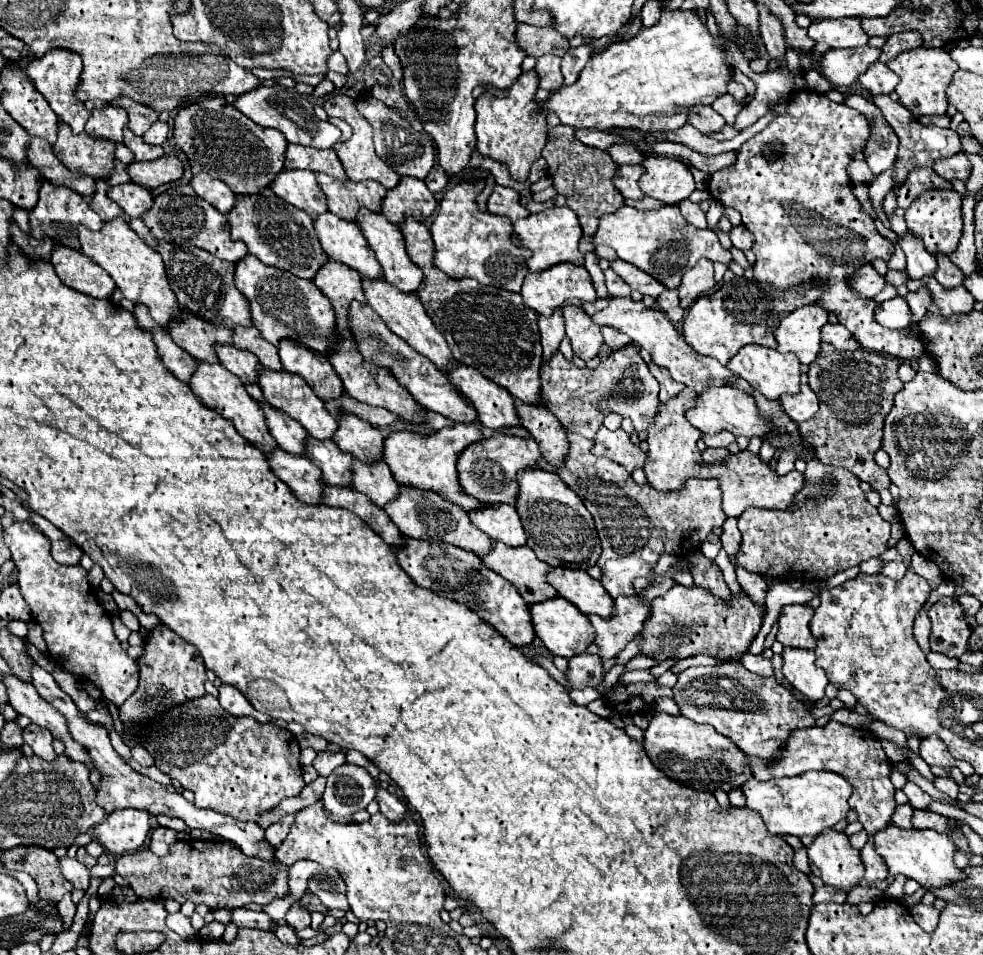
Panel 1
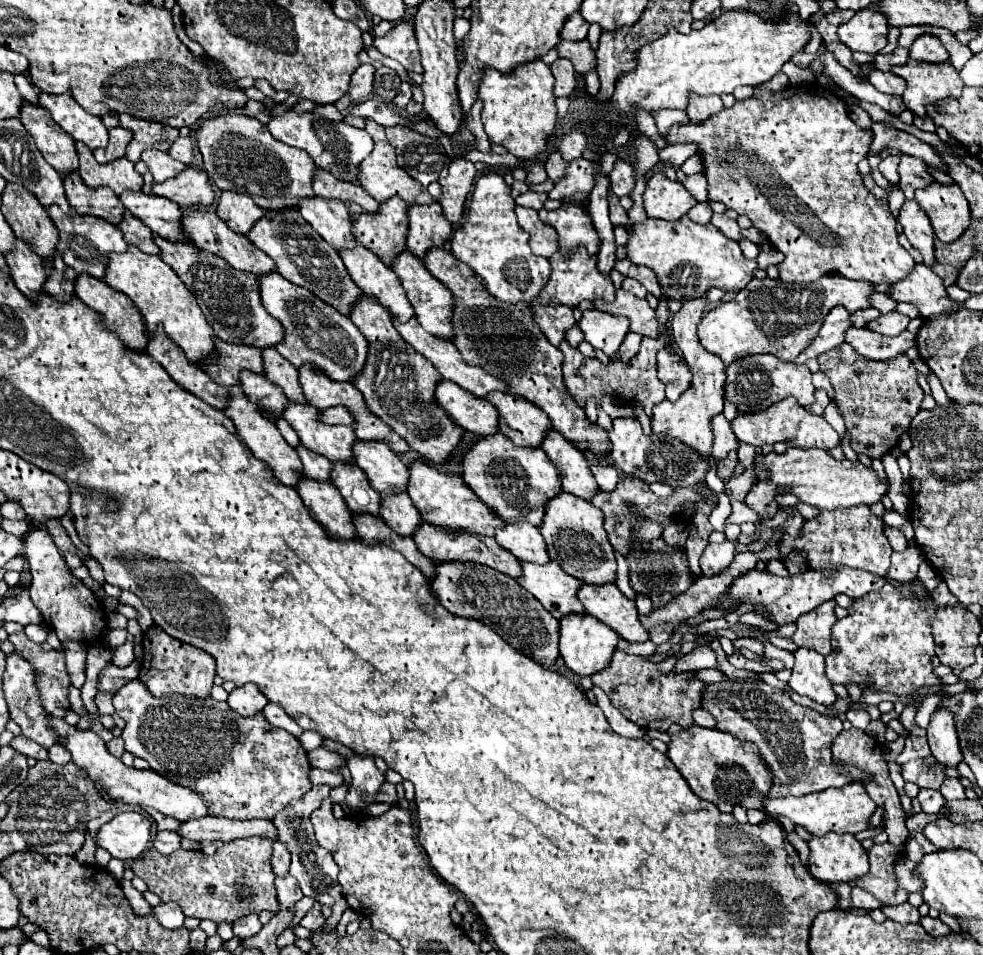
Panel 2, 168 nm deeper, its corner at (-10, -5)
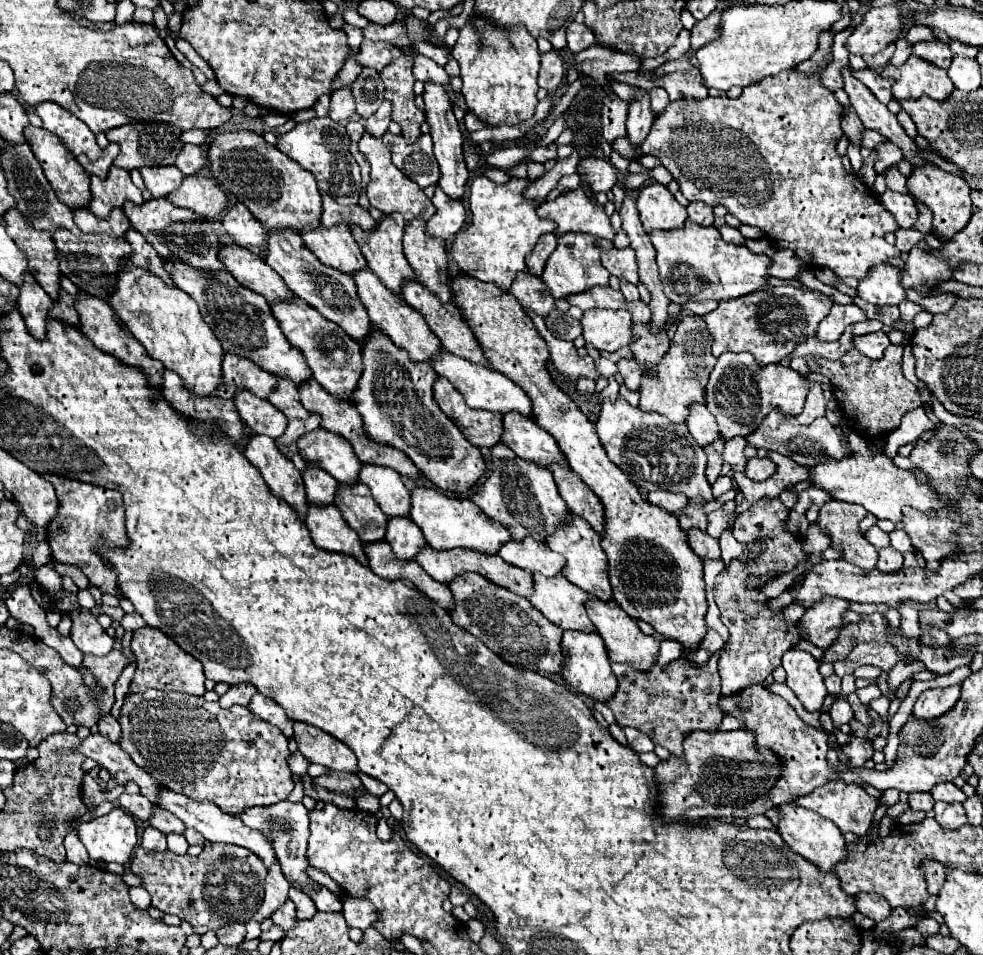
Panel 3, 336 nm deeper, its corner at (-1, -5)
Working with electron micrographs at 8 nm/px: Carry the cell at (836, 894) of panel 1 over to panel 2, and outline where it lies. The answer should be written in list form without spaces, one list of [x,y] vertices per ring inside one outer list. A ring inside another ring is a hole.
[[[852,889],[852,905],[854,907],[860,907],[860,909],[868,909],[868,911],[872,911],[872,909],[882,909],[884,907],[884,903],[880,903],[874,895],[870,895],[870,893],[866,893],[864,889]]]

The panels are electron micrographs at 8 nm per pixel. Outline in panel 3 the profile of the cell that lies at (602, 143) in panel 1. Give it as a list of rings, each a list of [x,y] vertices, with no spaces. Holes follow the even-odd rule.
[[[549,143],[549,145],[543,145],[543,147],[535,147],[533,153],[531,153],[531,159],[533,161],[539,161],[539,163],[545,163],[549,159],[557,159],[557,143]]]

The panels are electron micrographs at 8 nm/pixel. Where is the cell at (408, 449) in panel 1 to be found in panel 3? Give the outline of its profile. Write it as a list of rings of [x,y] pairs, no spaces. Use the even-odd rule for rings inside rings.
[[[415,487],[411,491],[411,519],[423,531],[433,549],[469,547],[481,553],[497,553],[497,549],[511,539],[511,533],[497,521],[489,519],[471,499],[447,495],[435,487]]]

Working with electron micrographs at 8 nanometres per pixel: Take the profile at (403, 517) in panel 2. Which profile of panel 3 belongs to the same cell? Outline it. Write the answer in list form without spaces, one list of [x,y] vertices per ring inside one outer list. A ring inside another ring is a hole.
[[[389,517],[385,539],[399,559],[413,559],[425,547],[421,529],[409,517]]]

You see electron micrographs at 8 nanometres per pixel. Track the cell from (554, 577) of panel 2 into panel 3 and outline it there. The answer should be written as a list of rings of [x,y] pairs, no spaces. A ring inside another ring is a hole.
[[[533,575],[533,595],[529,595],[529,601],[561,629],[595,631],[585,611],[589,595],[573,587],[563,575],[555,575],[553,579]]]

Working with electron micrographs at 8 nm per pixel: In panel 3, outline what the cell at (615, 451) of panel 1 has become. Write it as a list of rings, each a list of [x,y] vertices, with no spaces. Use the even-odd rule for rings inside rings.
[[[617,397],[615,403],[603,401],[595,425],[609,459],[625,471],[641,491],[663,489],[683,493],[689,499],[703,497],[705,501],[713,501],[711,485],[705,477],[705,451],[689,435],[685,423],[675,425],[657,413],[643,413],[631,407],[623,397]]]

